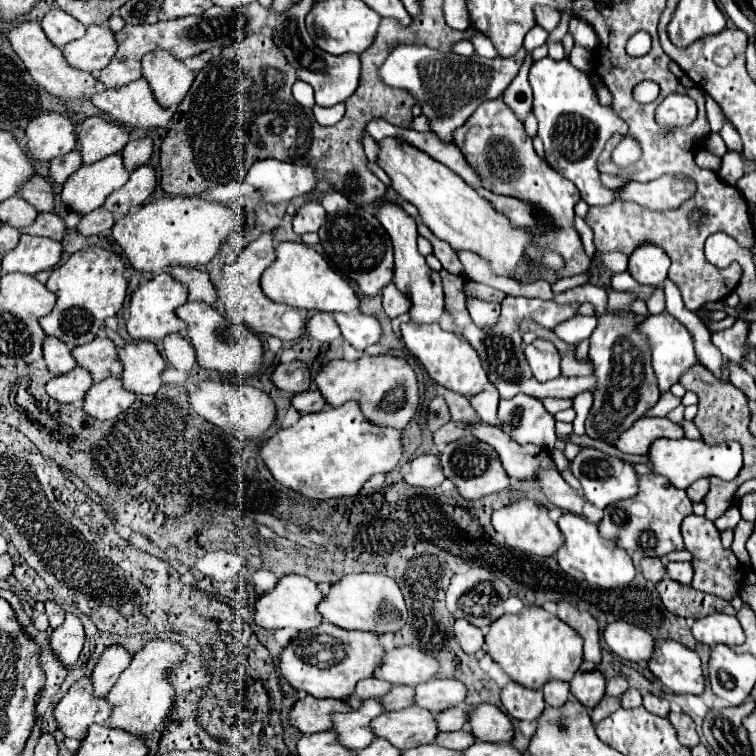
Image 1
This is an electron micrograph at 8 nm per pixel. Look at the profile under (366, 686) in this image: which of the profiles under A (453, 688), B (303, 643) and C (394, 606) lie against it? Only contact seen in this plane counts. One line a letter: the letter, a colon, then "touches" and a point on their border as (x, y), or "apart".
A: apart
B: touches (355, 685)
C: apart

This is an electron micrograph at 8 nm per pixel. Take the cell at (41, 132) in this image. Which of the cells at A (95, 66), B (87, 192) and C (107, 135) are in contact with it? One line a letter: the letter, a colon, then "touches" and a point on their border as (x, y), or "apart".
A: apart
B: apart
C: touches (76, 137)

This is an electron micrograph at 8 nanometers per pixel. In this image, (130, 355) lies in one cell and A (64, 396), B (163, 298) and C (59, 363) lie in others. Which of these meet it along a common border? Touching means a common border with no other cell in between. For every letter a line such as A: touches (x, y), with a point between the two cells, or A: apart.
A: apart
B: touches (144, 340)
C: apart

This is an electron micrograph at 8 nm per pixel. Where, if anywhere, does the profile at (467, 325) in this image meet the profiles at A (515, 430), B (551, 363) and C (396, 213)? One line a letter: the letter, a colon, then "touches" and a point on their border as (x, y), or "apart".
A: touches (524, 394)
B: touches (531, 370)
C: touches (442, 292)

